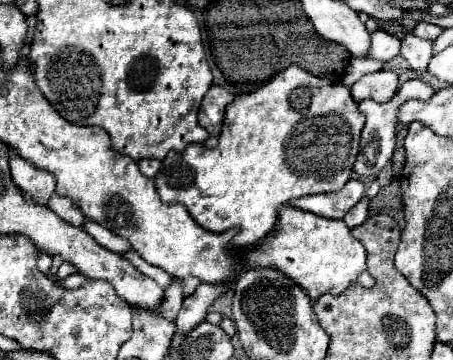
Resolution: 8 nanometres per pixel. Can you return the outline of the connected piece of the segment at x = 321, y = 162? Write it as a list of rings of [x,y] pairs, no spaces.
[[[287,67],[285,71],[281,71],[277,77],[273,77],[267,85],[263,85],[261,89],[253,91],[253,93],[245,93],[245,95],[239,95],[225,111],[225,121],[223,121],[223,129],[221,129],[221,135],[219,135],[219,143],[215,149],[207,149],[205,145],[197,145],[197,143],[191,143],[185,151],[171,151],[163,163],[161,163],[161,169],[159,173],[153,177],[153,183],[157,187],[157,193],[161,197],[163,203],[183,203],[187,207],[187,211],[191,213],[191,217],[207,231],[213,231],[213,233],[223,233],[227,229],[239,229],[239,233],[231,239],[231,247],[245,247],[245,245],[253,245],[257,243],[267,231],[271,231],[271,227],[275,227],[275,221],[277,221],[277,209],[289,201],[289,199],[297,199],[297,197],[305,197],[305,195],[315,195],[315,193],[333,193],[333,191],[341,191],[341,187],[345,187],[345,183],[349,181],[351,177],[351,171],[353,171],[353,163],[355,163],[355,157],[359,153],[359,135],[361,135],[361,129],[363,129],[363,123],[365,123],[365,115],[357,109],[357,103],[353,101],[351,93],[349,93],[349,87],[345,87],[343,83],[333,83],[329,79],[321,79],[321,77],[315,77],[311,75],[309,71],[301,69],[301,67]]]

